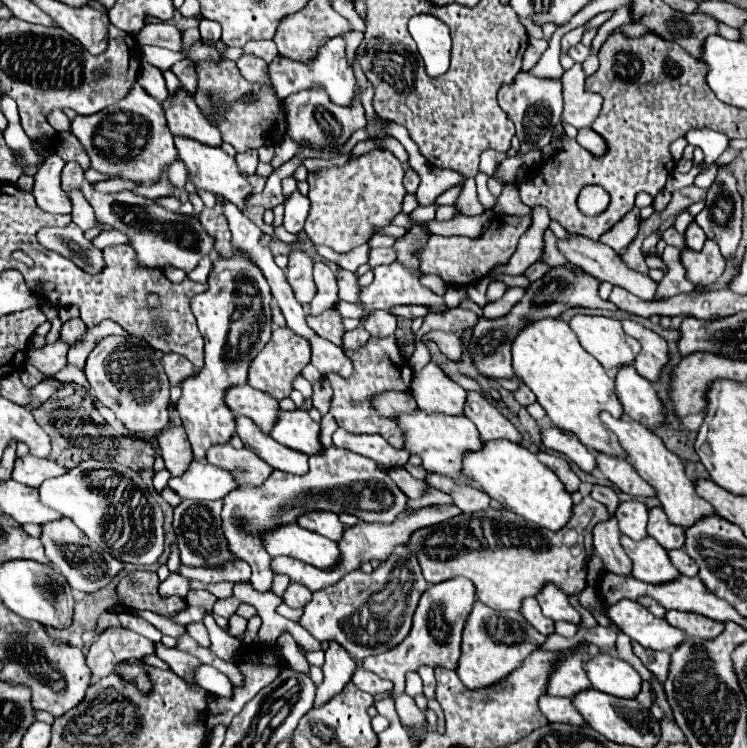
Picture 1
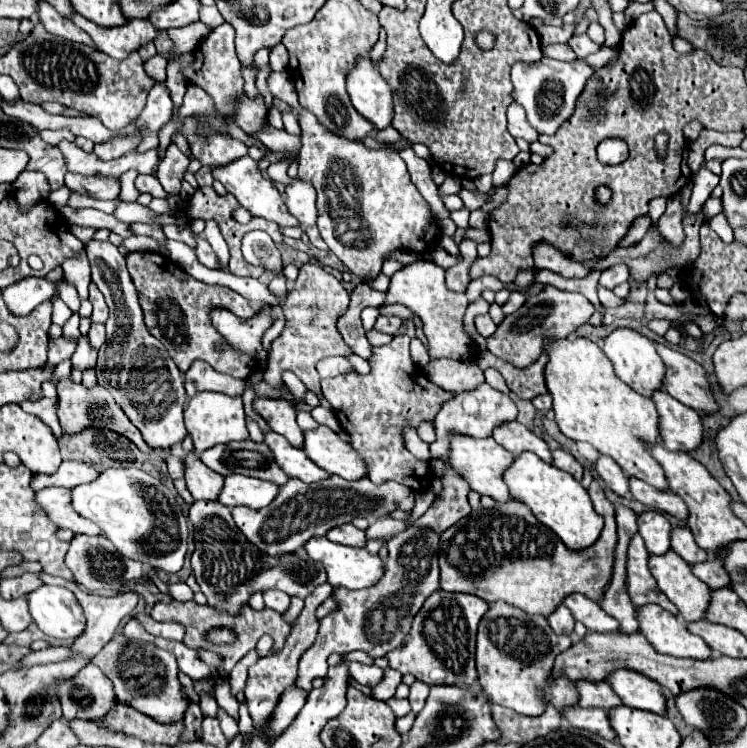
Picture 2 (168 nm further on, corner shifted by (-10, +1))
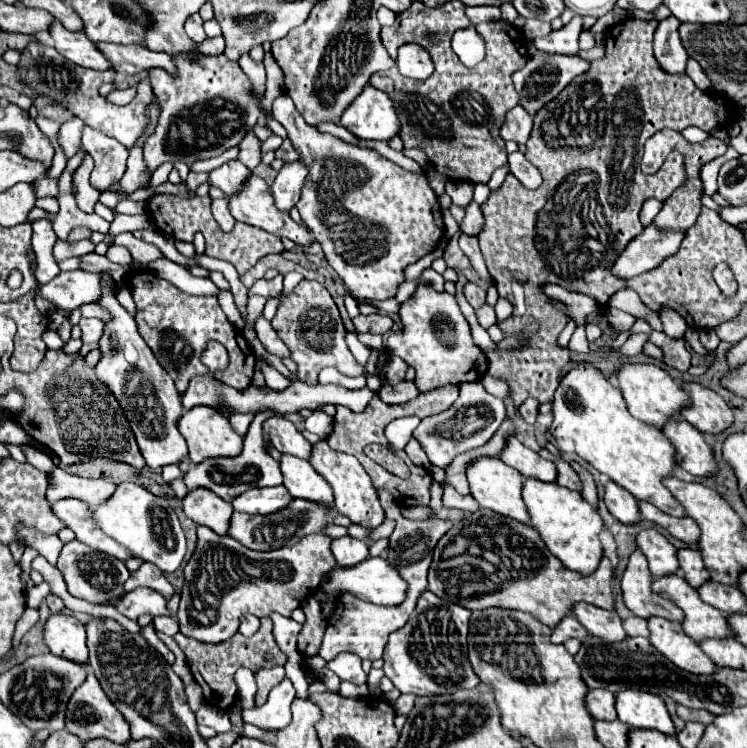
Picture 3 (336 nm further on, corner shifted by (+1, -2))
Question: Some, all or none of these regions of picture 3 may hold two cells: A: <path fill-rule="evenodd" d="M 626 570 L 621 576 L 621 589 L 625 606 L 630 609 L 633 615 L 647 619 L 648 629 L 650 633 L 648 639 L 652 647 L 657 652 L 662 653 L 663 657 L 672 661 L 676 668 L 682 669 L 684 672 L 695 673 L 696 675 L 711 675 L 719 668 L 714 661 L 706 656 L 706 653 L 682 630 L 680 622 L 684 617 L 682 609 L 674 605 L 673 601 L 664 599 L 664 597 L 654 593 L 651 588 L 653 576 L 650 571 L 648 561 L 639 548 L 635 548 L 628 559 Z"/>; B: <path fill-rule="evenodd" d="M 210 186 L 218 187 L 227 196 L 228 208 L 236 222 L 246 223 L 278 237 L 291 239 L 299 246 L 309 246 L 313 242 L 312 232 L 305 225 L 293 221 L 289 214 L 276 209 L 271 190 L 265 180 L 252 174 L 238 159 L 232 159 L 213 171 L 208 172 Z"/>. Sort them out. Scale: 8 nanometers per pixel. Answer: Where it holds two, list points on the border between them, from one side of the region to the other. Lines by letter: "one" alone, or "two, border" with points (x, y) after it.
A: two, border (647, 619), (651, 615), (656, 615), (679, 622)
B: two, border (251, 173), (237, 192), (227, 196)

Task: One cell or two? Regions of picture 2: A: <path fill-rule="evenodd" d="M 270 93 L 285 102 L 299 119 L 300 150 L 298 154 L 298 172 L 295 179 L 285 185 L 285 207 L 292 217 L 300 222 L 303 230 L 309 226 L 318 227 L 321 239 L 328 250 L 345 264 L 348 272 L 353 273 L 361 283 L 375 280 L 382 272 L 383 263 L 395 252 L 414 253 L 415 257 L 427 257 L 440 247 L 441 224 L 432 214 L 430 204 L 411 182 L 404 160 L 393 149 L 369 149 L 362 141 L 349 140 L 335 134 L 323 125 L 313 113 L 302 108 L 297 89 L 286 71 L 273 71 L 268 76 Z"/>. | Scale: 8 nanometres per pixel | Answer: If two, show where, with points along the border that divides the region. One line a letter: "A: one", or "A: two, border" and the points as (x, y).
A: two, border (297, 177), (307, 181), (315, 190), (316, 224)

